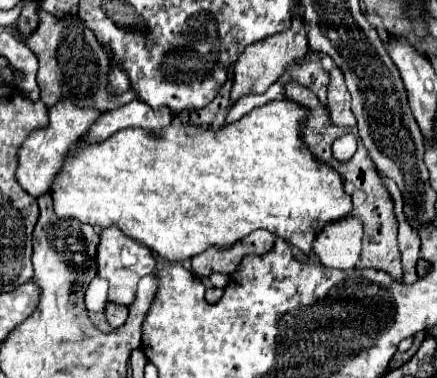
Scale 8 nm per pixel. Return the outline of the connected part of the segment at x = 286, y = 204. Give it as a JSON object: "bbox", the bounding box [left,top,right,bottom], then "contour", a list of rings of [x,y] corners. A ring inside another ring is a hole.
{"bbox":[50,99,352,261],"contour":[[[274,99],[218,129],[176,121],[160,133],[122,129],[100,143],[88,143],[82,149],[74,145],[50,185],[54,211],[58,217],[72,217],[88,225],[118,225],[128,237],[172,261],[194,257],[210,245],[232,245],[256,229],[268,229],[308,253],[316,233],[326,223],[350,213],[352,199],[344,193],[338,173],[328,165],[320,165],[300,141],[298,133],[306,113],[290,99]]]}

